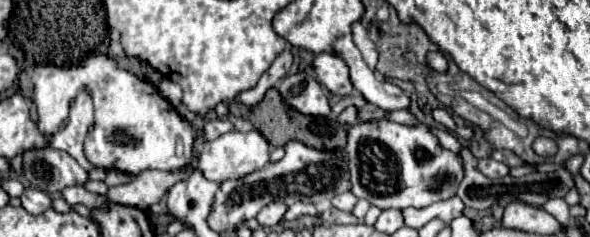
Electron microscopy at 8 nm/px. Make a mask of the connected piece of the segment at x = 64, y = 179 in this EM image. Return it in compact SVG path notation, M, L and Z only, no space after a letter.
M41 147L23 151L21 157L25 179L45 193L57 193L87 181L87 171L65 151Z

